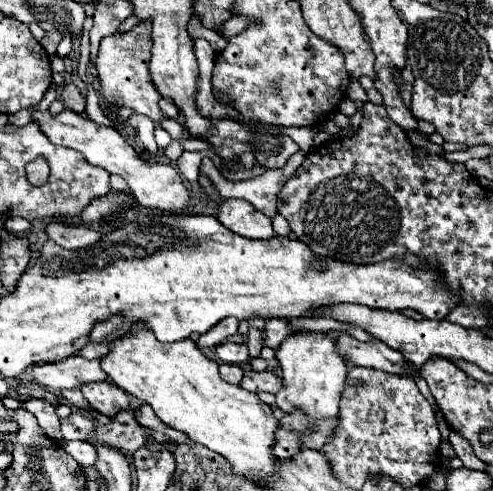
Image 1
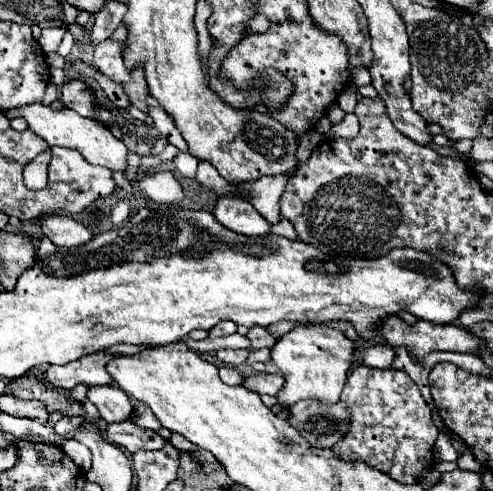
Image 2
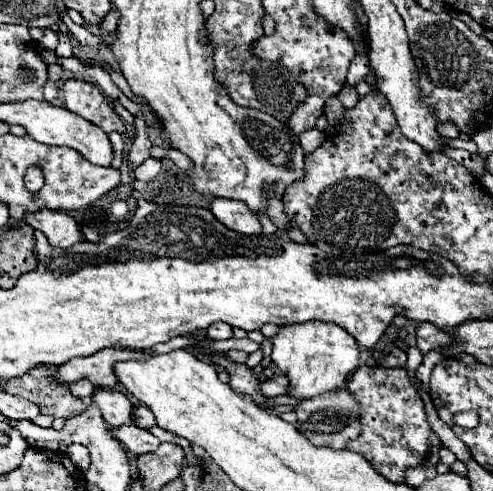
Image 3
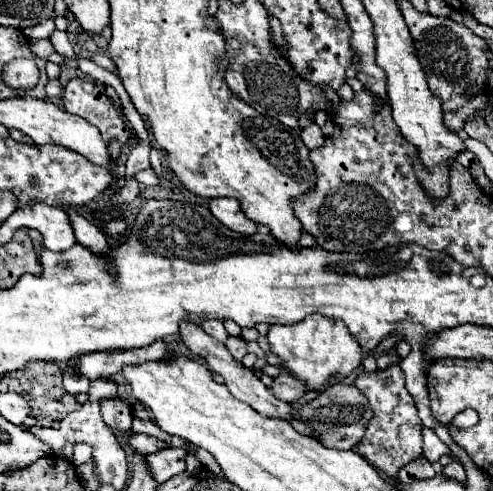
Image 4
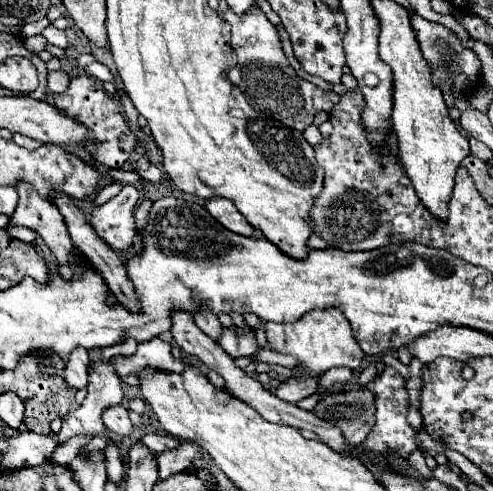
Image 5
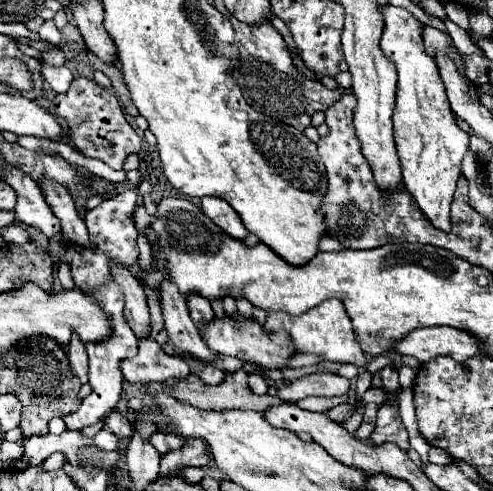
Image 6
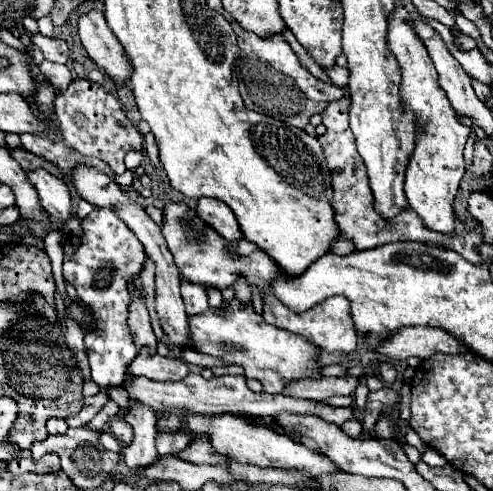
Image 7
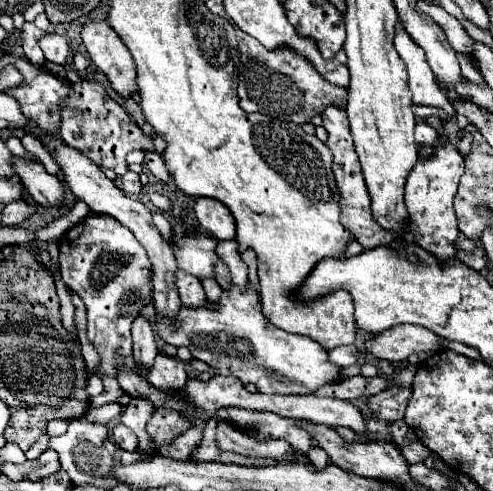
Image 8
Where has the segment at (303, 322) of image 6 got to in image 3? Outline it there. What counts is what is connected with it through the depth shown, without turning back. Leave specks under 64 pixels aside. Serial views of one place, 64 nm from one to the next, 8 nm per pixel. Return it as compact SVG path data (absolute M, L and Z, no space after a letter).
M312 320L280 328L272 336L272 362L282 374L290 378L290 396L312 398L314 394L324 394L332 388L340 388L346 378L358 368L360 350L356 340L352 340L352 336L338 324Z

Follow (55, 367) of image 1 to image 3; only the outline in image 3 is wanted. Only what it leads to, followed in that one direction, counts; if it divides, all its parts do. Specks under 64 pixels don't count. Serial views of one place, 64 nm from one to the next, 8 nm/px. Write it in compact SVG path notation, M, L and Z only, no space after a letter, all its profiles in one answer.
M106 348L86 358L72 358L66 364L56 368L56 380L62 384L78 382L82 378L88 378L94 386L102 388L114 388L118 384L118 378L114 374L114 364L122 360L146 360L148 356L154 356L152 352L136 352L136 350L122 350L122 348Z

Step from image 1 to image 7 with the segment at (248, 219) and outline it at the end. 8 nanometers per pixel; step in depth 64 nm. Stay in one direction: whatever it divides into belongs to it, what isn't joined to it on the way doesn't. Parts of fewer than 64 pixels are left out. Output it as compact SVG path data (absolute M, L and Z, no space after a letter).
M200 198L196 214L200 216L202 222L212 226L224 240L228 242L240 240L240 228L236 228L236 216L232 216L232 210L222 200Z

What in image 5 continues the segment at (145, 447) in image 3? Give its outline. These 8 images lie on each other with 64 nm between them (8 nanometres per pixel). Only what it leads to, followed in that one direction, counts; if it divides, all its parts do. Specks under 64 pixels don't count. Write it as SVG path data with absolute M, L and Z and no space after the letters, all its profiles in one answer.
M144 434L140 438L140 442L144 446L148 446L152 452L164 452L164 450L172 450L172 448L180 446L180 440L176 440L168 434Z

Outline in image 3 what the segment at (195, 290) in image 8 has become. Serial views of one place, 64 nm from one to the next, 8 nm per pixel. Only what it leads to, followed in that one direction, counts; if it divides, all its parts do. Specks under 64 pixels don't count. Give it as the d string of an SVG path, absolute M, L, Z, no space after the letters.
M212 324L212 328L206 330L206 336L212 340L228 340L228 338L232 338L232 326L230 324Z

